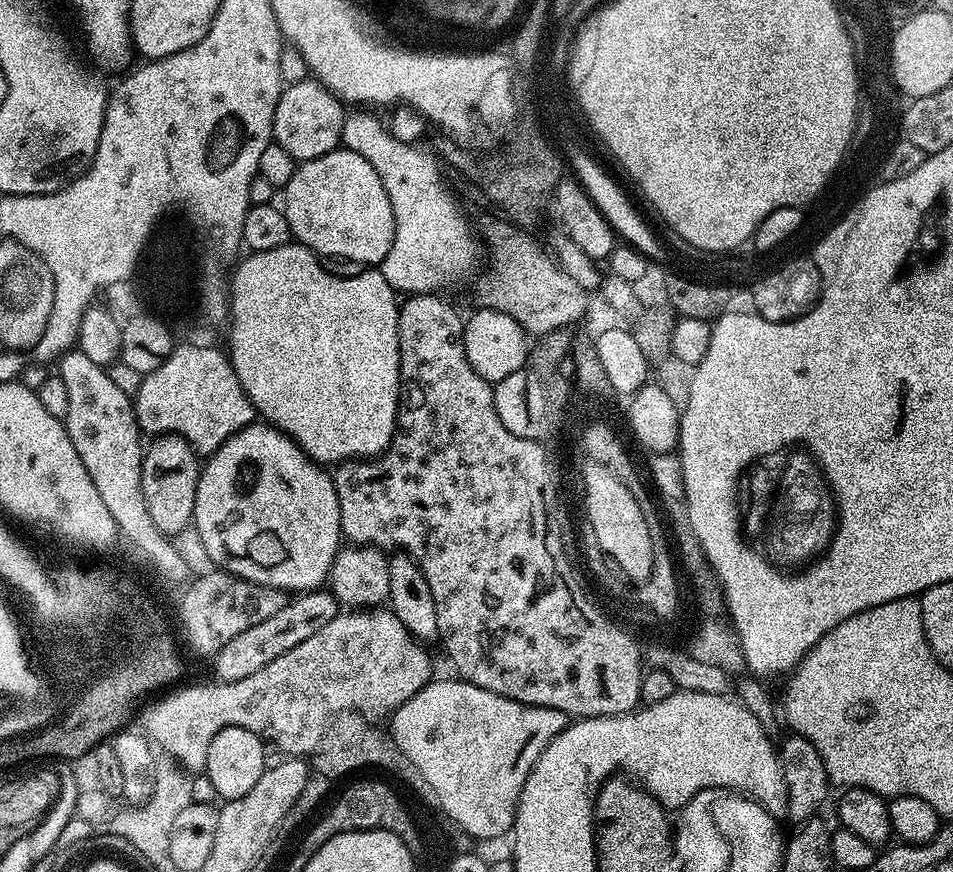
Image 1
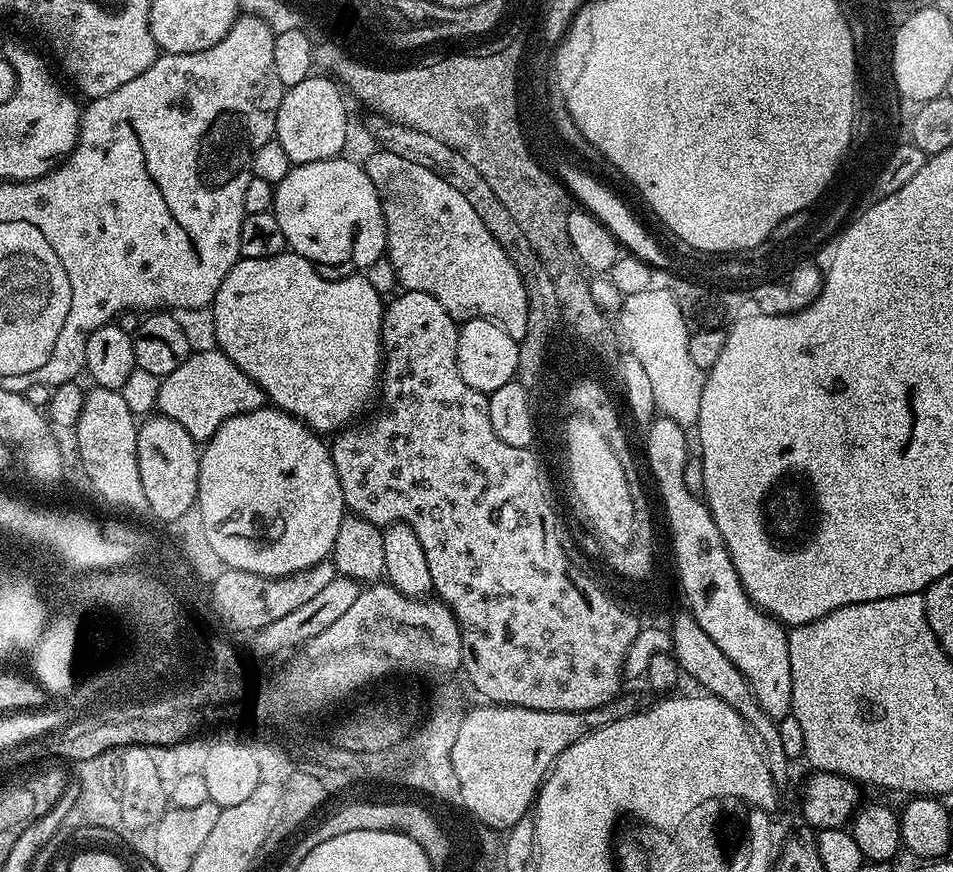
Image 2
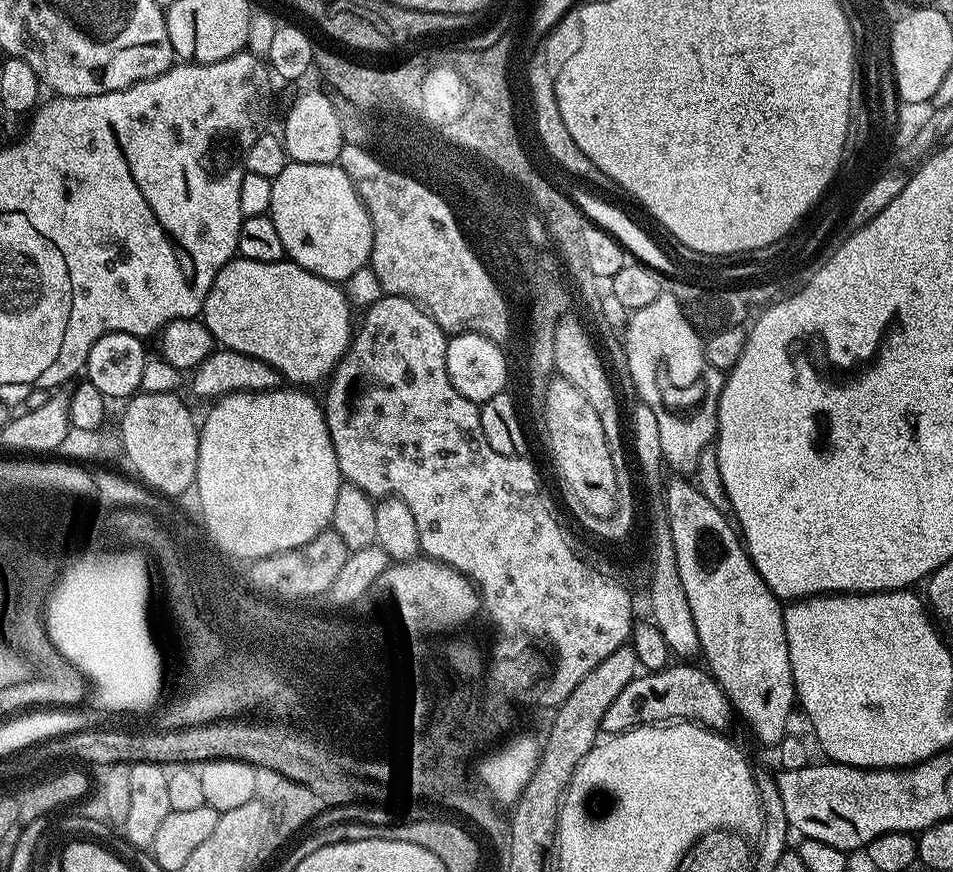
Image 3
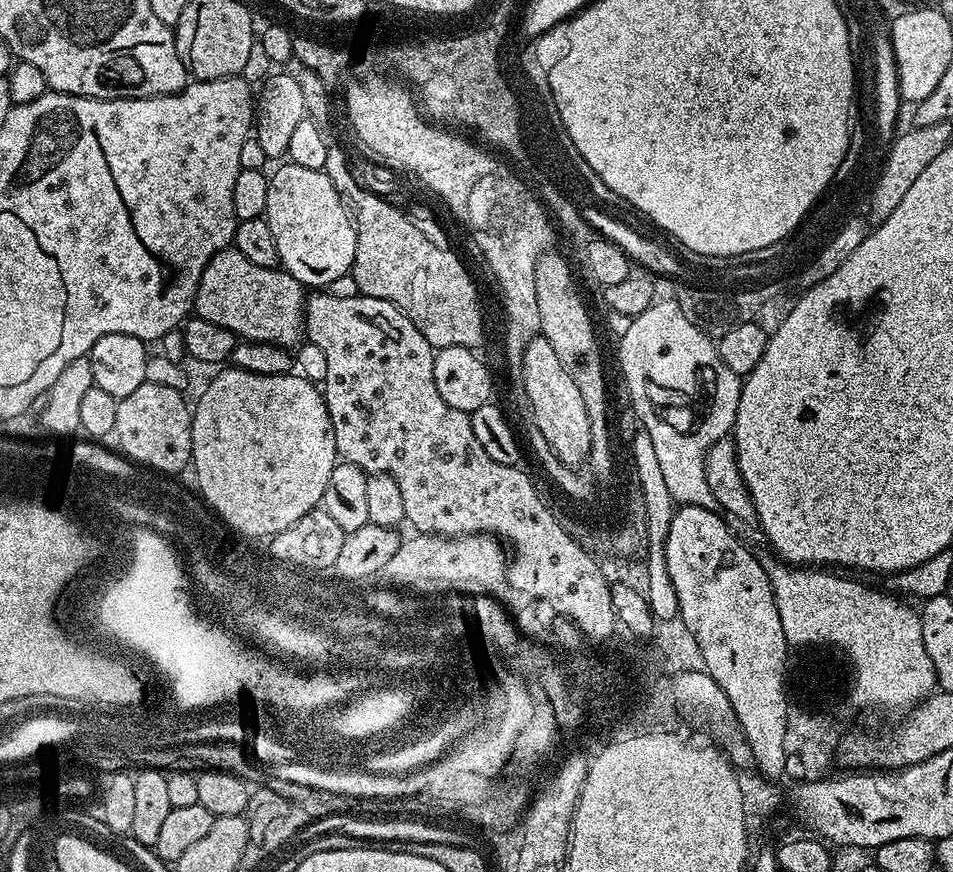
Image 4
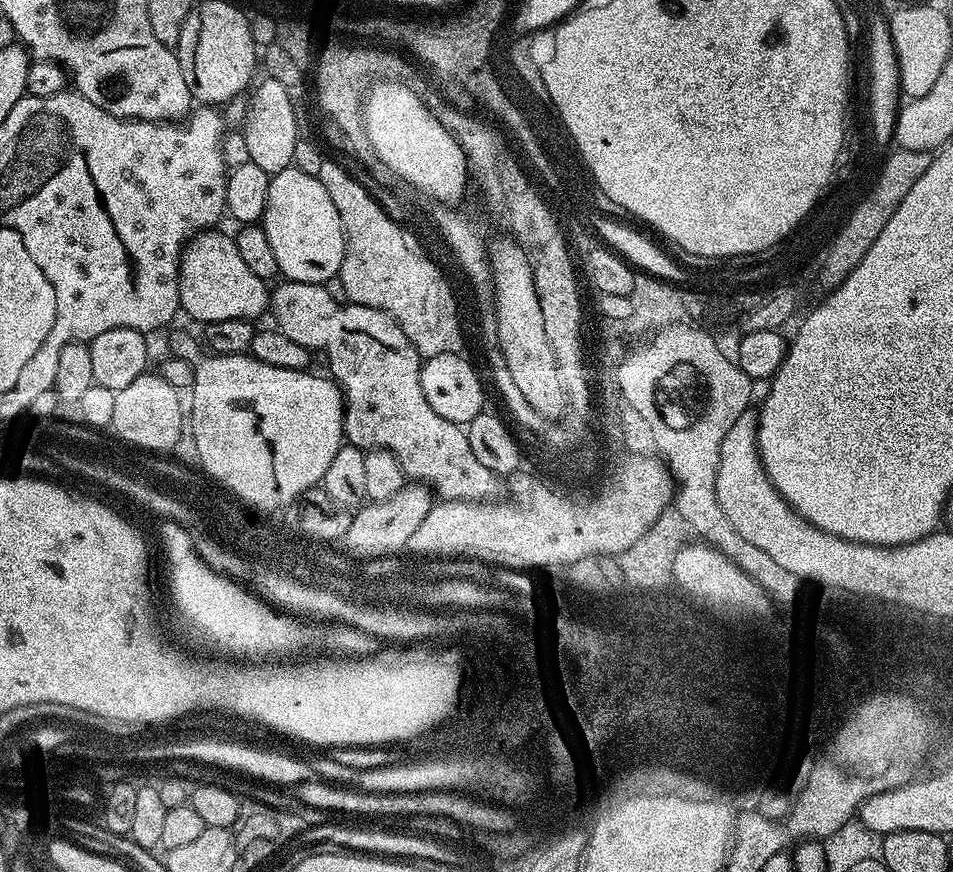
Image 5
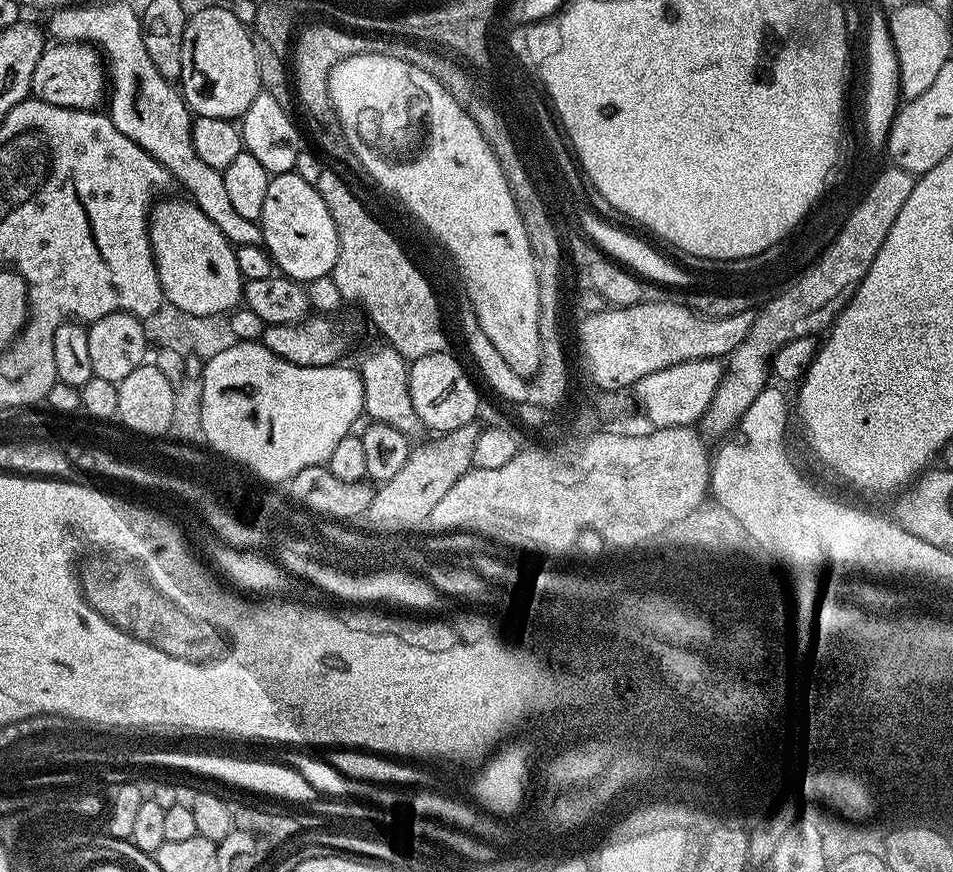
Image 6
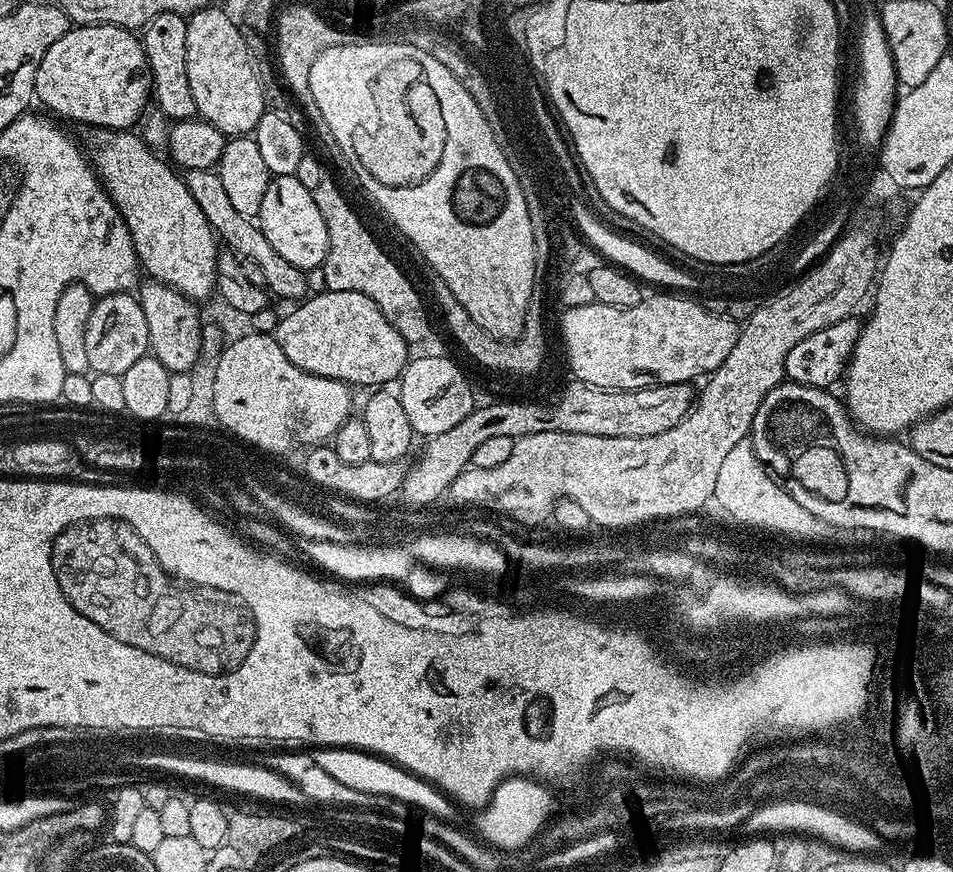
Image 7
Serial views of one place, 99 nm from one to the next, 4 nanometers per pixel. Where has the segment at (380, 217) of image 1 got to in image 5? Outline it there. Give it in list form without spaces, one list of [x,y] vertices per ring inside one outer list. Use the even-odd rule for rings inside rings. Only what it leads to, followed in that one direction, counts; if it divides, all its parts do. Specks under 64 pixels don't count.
[[[295,166],[273,175],[268,182],[262,227],[274,249],[274,258],[278,258],[284,280],[327,285],[329,280],[339,277],[344,231],[334,201],[326,194],[326,186],[322,186],[319,176],[306,174]]]

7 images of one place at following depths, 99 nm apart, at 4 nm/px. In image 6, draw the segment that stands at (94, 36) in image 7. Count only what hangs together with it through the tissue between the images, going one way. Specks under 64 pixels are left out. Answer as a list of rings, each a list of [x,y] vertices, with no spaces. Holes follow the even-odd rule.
[[[56,42],[45,47],[42,58],[38,58],[38,66],[34,66],[31,95],[63,108],[99,109],[106,100],[106,61],[103,55],[91,44]]]

